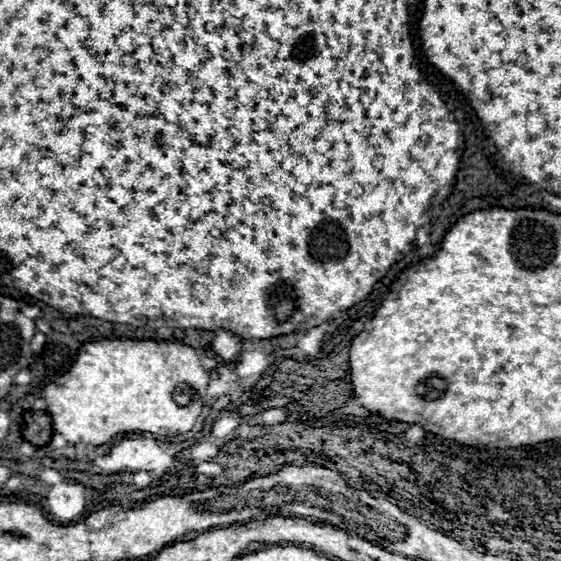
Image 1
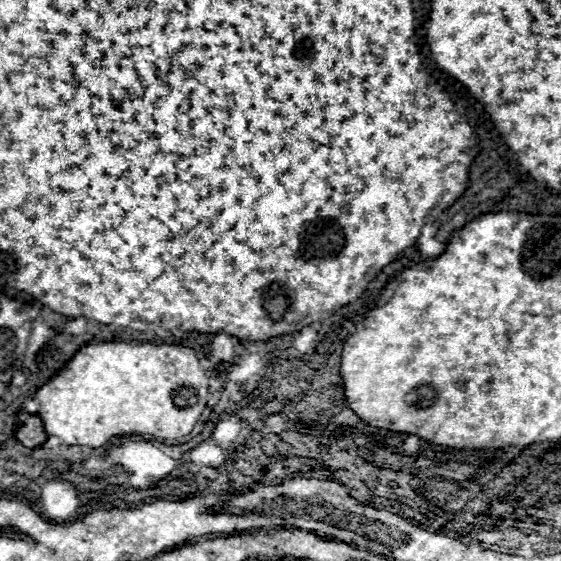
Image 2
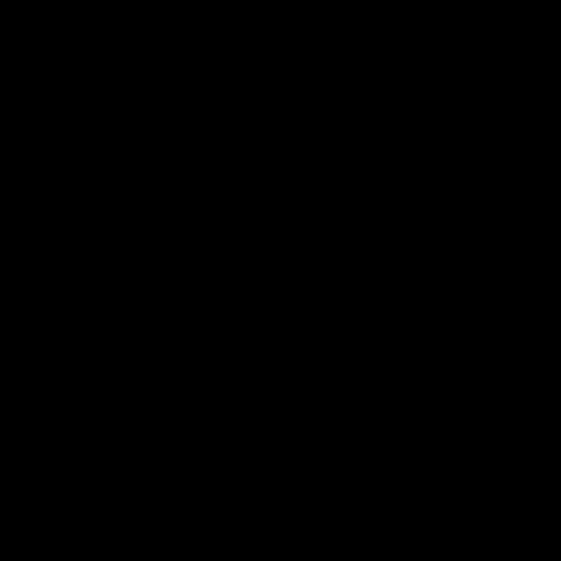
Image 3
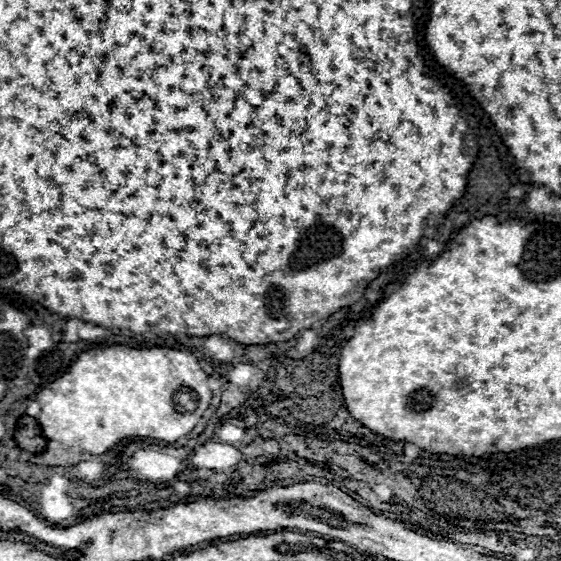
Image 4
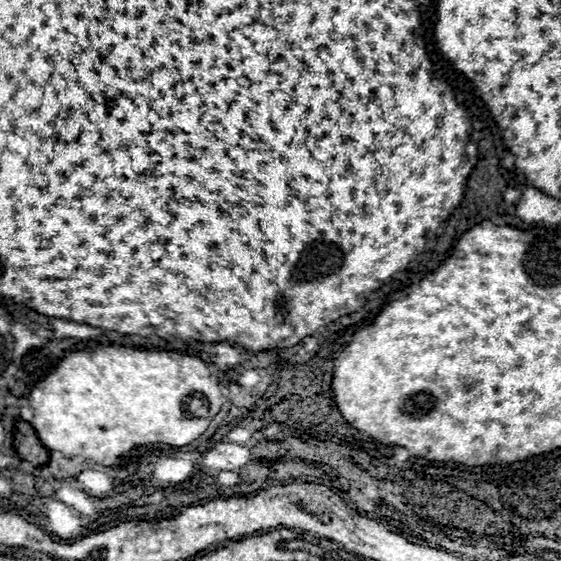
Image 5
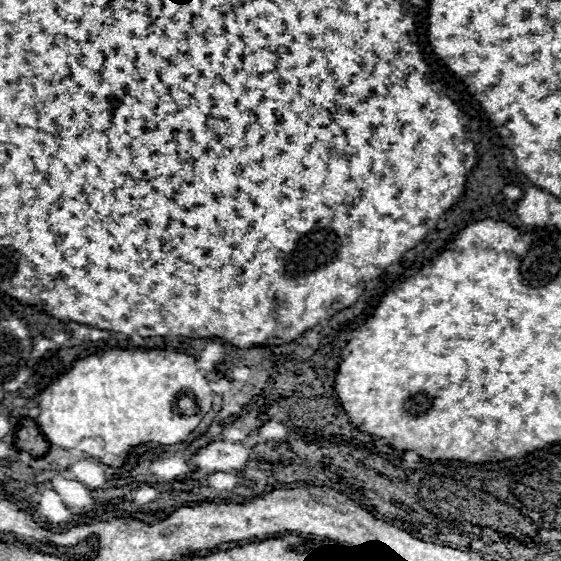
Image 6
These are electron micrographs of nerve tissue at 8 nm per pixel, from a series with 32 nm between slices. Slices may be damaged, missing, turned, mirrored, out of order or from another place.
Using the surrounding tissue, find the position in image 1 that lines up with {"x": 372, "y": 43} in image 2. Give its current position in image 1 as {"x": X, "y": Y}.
{"x": 370, "y": 41}

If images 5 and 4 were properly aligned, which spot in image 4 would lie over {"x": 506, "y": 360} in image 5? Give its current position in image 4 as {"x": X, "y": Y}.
{"x": 490, "y": 357}

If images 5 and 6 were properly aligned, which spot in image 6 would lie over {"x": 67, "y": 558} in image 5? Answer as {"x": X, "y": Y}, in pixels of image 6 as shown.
{"x": 59, "y": 544}

